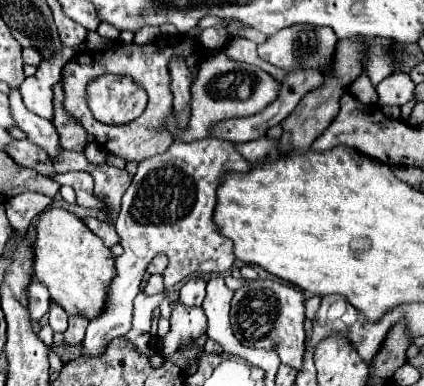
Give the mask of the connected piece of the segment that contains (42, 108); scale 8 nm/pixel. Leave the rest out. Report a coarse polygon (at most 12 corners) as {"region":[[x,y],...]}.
{"region":[[61,47],[43,59],[19,91],[31,113],[53,119],[53,85],[73,57]]}

